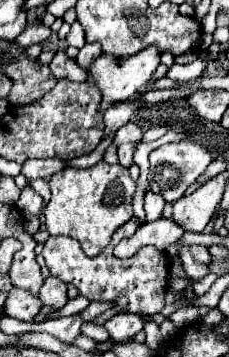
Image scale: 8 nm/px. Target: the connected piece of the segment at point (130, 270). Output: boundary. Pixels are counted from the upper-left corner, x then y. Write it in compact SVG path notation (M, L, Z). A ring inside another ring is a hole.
M137 217L129 219L125 225L121 225L109 243L105 251L101 251L97 257L87 257L79 243L71 237L49 237L45 241L43 257L53 277L73 283L83 297L89 301L109 301L113 303L113 309L117 313L125 311L141 311L143 315L155 315L163 309L163 297L169 285L169 257L165 251L157 251L155 247L141 247L137 255L129 259L117 259L113 255L113 247L125 239L131 237L141 227L141 221Z

